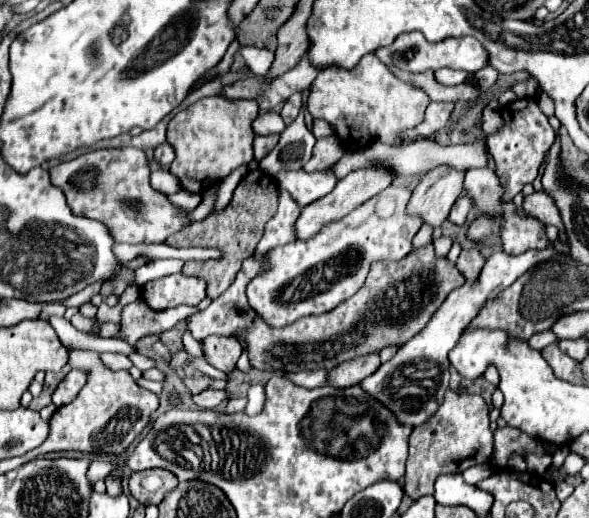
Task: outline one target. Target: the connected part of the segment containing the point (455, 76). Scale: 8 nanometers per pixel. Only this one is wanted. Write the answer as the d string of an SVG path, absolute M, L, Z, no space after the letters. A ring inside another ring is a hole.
M443 68L435 72L435 78L439 83L445 86L455 86L467 81L472 81L474 79L474 74Z

